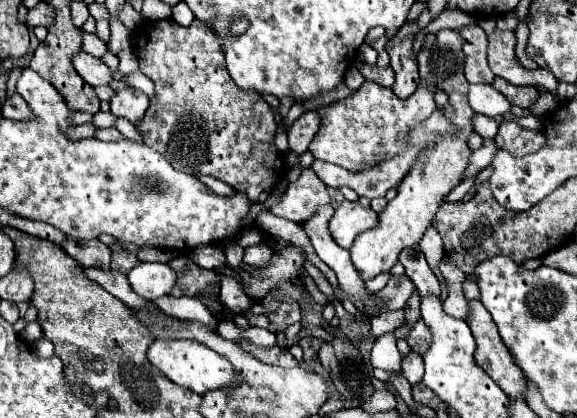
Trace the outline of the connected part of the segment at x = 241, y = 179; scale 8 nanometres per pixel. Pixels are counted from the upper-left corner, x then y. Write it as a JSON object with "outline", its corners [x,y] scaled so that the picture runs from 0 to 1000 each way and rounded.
{"outline":[[[296,43],[272,53],[251,48],[234,72],[234,86],[241,86],[231,105],[241,139],[241,163],[269,201],[269,230],[262,234],[262,254],[255,258],[244,292],[234,297],[234,306],[248,325],[248,340],[269,354],[279,373],[286,373],[310,411],[331,421],[369,421],[404,445],[411,459],[425,464],[435,488],[459,483],[484,426],[487,397],[494,397],[490,373],[477,359],[473,344],[480,292],[466,249],[445,220],[421,215],[397,187],[383,96],[352,53],[334,48],[334,57],[321,67]]]}

